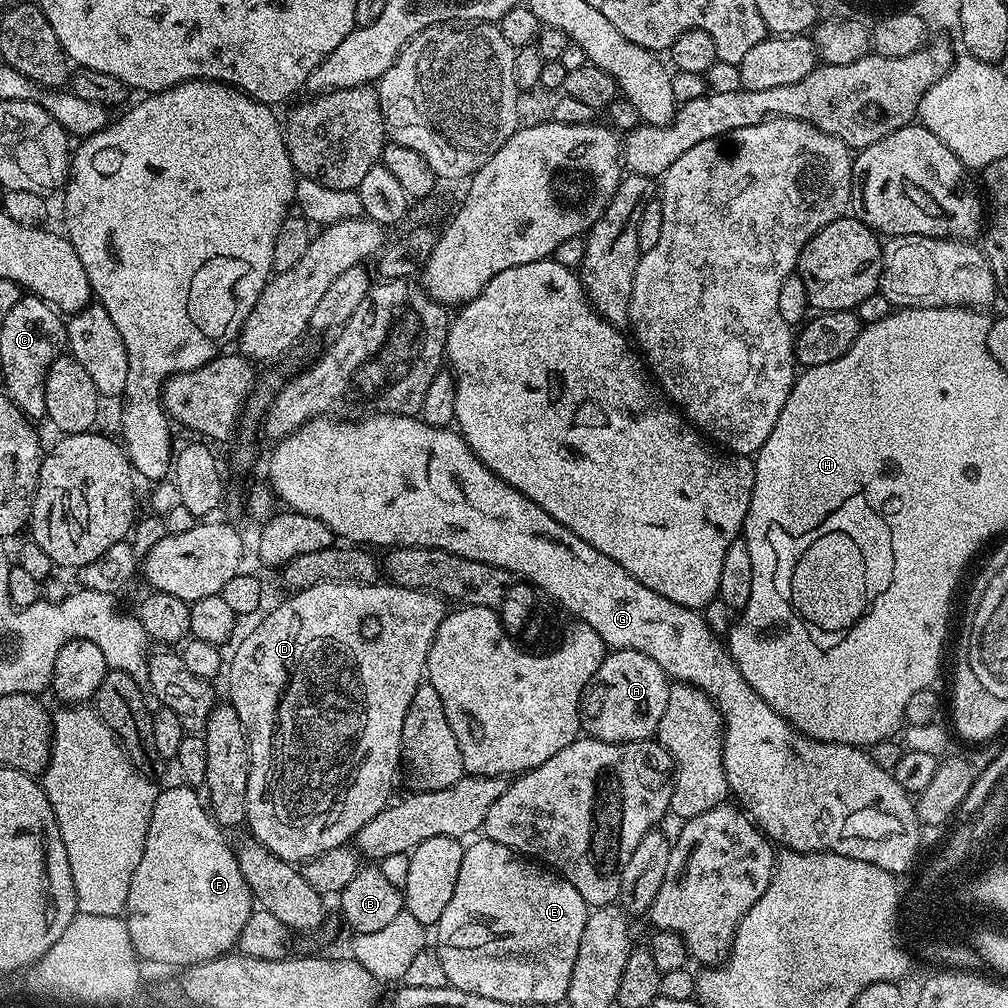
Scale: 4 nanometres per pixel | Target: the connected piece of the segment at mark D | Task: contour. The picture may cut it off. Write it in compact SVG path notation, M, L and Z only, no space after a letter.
M377 582L377 583L374 583L374 584L319 584L319 585L318 585L318 586L310 586L310 587L309 587L309 588L304 588L304 589L302 589L302 591L301 591L301 592L292 592L292 593L291 593L291 595L289 595L289 597L290 597L290 598L289 598L289 600L284 600L284 601L282 601L282 602L281 602L281 604L280 604L280 605L278 605L278 606L277 606L277 608L276 608L276 609L274 609L274 610L273 610L273 612L272 612L272 613L270 613L270 614L269 614L269 616L268 616L268 617L266 617L266 618L265 618L265 620L264 620L264 621L262 621L262 622L261 622L261 624L260 624L260 625L258 625L258 626L257 626L257 628L256 628L256 629L254 629L254 630L253 630L253 632L252 632L252 633L250 633L250 634L249 634L249 636L248 636L248 637L246 637L246 638L245 638L245 640L244 640L244 641L242 641L242 642L241 642L241 644L240 644L240 645L238 645L238 646L237 646L237 648L236 648L236 653L234 653L234 654L233 654L233 656L232 656L232 665L230 665L230 666L229 666L229 668L228 668L228 665L227 665L227 668L226 668L226 676L227 676L227 672L228 672L228 696L229 696L229 697L228 697L228 696L227 696L227 699L228 699L228 700L229 700L229 701L230 701L230 703L231 703L231 705L232 705L232 709L233 709L233 710L234 710L234 711L235 711L235 712L236 712L236 713L237 713L237 714L238 714L238 718L239 718L239 719L240 719L240 721L241 721L241 722L242 722L242 726L243 726L243 727L244 727L244 729L245 729L245 730L246 730L246 734L247 734L247 735L248 735L248 789L247 789L247 790L246 790L246 802L247 802L247 803L248 803L248 818L247 818L247 821L246 821L246 828L249 828L249 830L250 830L250 831L252 831L252 832L249 832L249 833L250 833L250 836L251 836L251 839L253 839L253 840L257 840L257 842L259 842L259 844L261 844L261 845L262 845L262 846L266 846L266 850L270 850L270 851L271 851L271 852L273 852L273 854L274 854L274 855L275 855L275 856L276 856L276 857L277 857L277 858L278 858L278 859L279 859L279 860L286 860L286 861L288 861L288 863L289 863L289 864L294 864L294 865L297 865L297 866L300 866L300 865L303 865L303 863L304 863L304 861L305 861L305 860L313 860L313 859L314 859L314 857L316 857L316 856L317 856L317 855L318 855L318 854L322 854L322 853L323 853L323 852L325 852L325 851L326 851L326 850L334 850L334 849L335 849L335 848L343 848L343 847L345 847L345 845L347 845L347 844L348 844L348 843L349 843L349 841L351 841L351 840L352 840L352 839L353 839L353 837L355 837L355 834L356 834L356 832L357 832L357 831L358 831L358 830L362 830L362 826L366 826L366 822L370 822L370 818L374 818L374 817L375 817L375 816L377 816L377 814L379 814L379 812L380 812L380 811L381 811L381 810L383 810L383 809L384 809L384 808L387 808L387 807L388 807L388 805L389 805L389 803L390 803L390 797L388 797L388 795L390 795L390 794L391 794L391 792L392 792L392 783L394 783L394 782L395 782L395 780L396 780L396 771L397 771L397 774L398 774L398 773L399 773L399 772L400 772L400 771L401 771L401 768L402 768L402 761L401 761L401 748L402 748L402 728L403 728L403 719L404 719L404 718L406 718L406 714L407 714L407 710L408 710L408 709L409 709L409 708L410 708L410 704L411 704L411 699L412 699L412 698L414 698L414 694L415 694L415 692L416 692L416 688L417 688L417 687L419 687L419 686L420 686L420 685L421 685L421 683L422 683L422 681L423 681L423 680L424 680L424 679L425 679L425 676L426 676L426 669L427 669L427 667L428 667L428 651L429 651L429 650L430 650L430 646L431 646L431 645L432 645L432 643L433 643L433 642L434 642L434 638L435 638L435 637L436 637L436 631L437 631L437 630L438 630L438 626L439 626L439 625L440 625L440 624L441 624L441 623L442 623L442 622L443 622L443 621L444 621L444 618L445 618L445 615L446 615L446 601L445 601L445 599L444 599L444 597L442 597L442 596L437 596L437 595L436 595L436 593L434 593L434 592L423 592L423 591L422 591L422 590L418 590L418 589L417 589L417 588L400 588L400 587L398 587L398 585L397 585L397 584L393 584L393 583L391 583L391 582Z

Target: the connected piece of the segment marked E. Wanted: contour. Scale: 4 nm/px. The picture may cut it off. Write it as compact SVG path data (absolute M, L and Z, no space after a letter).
M476 838L464 849L462 866L458 870L458 883L454 885L454 894L450 898L450 903L446 910L442 910L442 918L434 926L436 941L434 947L441 959L442 967L446 970L446 978L451 987L478 994L482 998L494 998L494 1002L510 1002L513 1006L520 1004L556 1004L565 999L570 986L570 974L574 974L574 958L578 958L578 942L582 942L582 930L586 930L586 918L588 917L590 906L574 890L574 886L569 880L531 859L525 858L518 852L502 846L498 842L487 838Z

